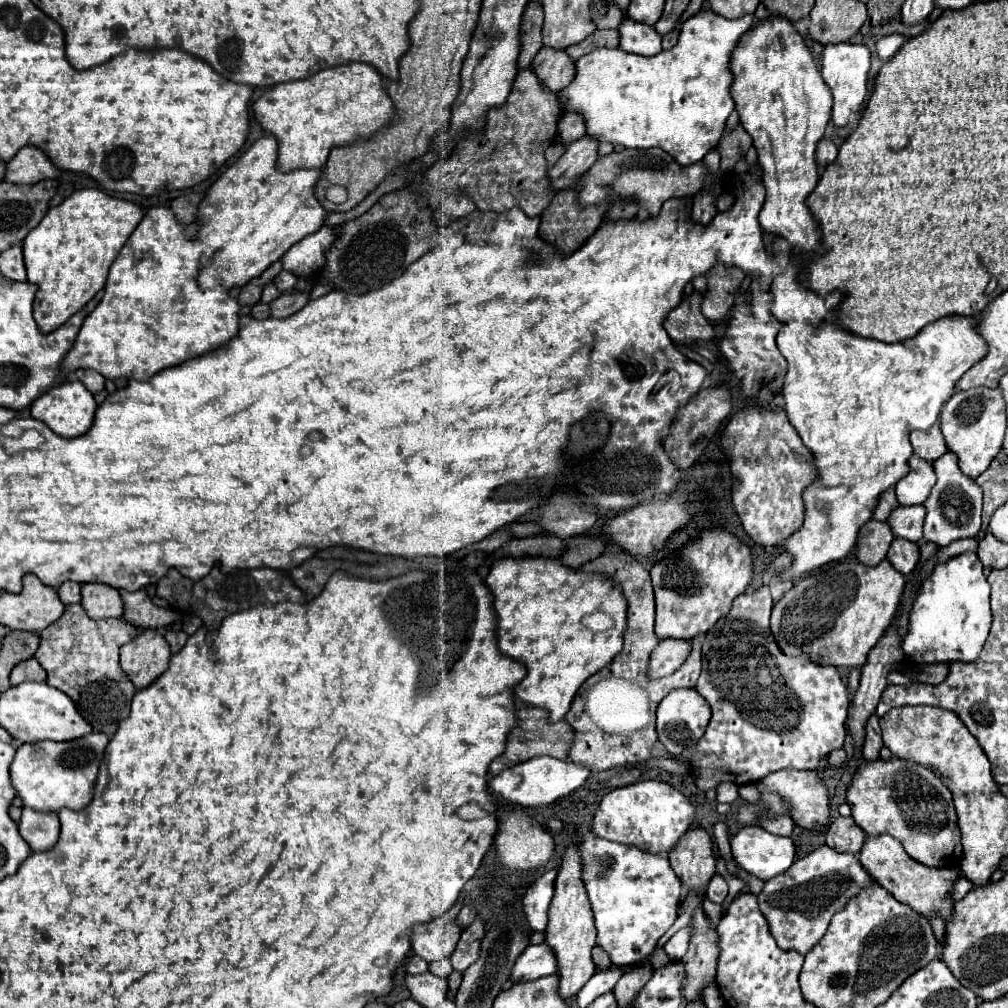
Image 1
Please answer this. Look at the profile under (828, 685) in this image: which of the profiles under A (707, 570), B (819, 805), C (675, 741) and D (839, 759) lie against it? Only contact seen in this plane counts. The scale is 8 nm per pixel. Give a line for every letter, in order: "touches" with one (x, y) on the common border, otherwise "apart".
A: touches (726, 614)
B: touches (786, 768)
C: touches (706, 726)
D: touches (834, 749)

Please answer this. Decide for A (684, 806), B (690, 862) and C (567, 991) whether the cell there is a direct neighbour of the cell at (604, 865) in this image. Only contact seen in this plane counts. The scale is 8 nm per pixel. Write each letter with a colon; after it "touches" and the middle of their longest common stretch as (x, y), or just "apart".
A: touches (626, 844)
B: touches (675, 873)
C: touches (586, 893)

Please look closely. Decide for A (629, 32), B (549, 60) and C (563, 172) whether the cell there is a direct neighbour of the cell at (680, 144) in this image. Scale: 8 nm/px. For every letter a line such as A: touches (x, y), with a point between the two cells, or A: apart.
A: touches (639, 53)
B: touches (572, 80)
C: touches (594, 136)

